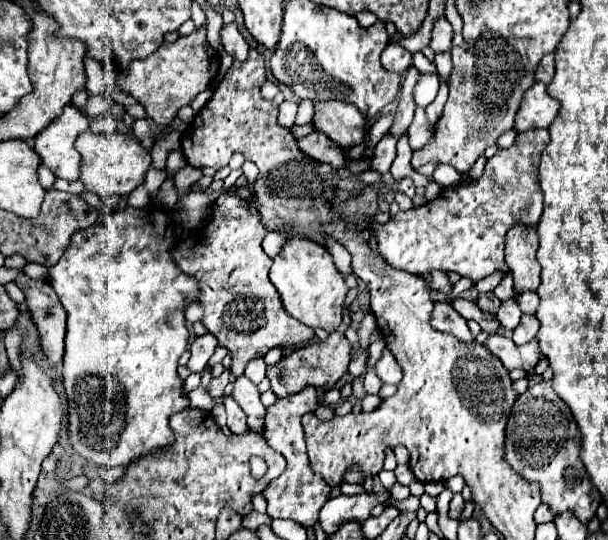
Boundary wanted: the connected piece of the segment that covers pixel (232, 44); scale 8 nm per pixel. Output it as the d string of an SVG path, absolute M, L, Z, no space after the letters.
M235 23L223 27L223 31L221 31L221 39L223 39L223 47L225 47L225 51L227 51L233 59L237 59L237 61L245 61L245 59L247 59L249 45L247 45L247 41L243 39L243 35L239 33L239 29L237 29Z

